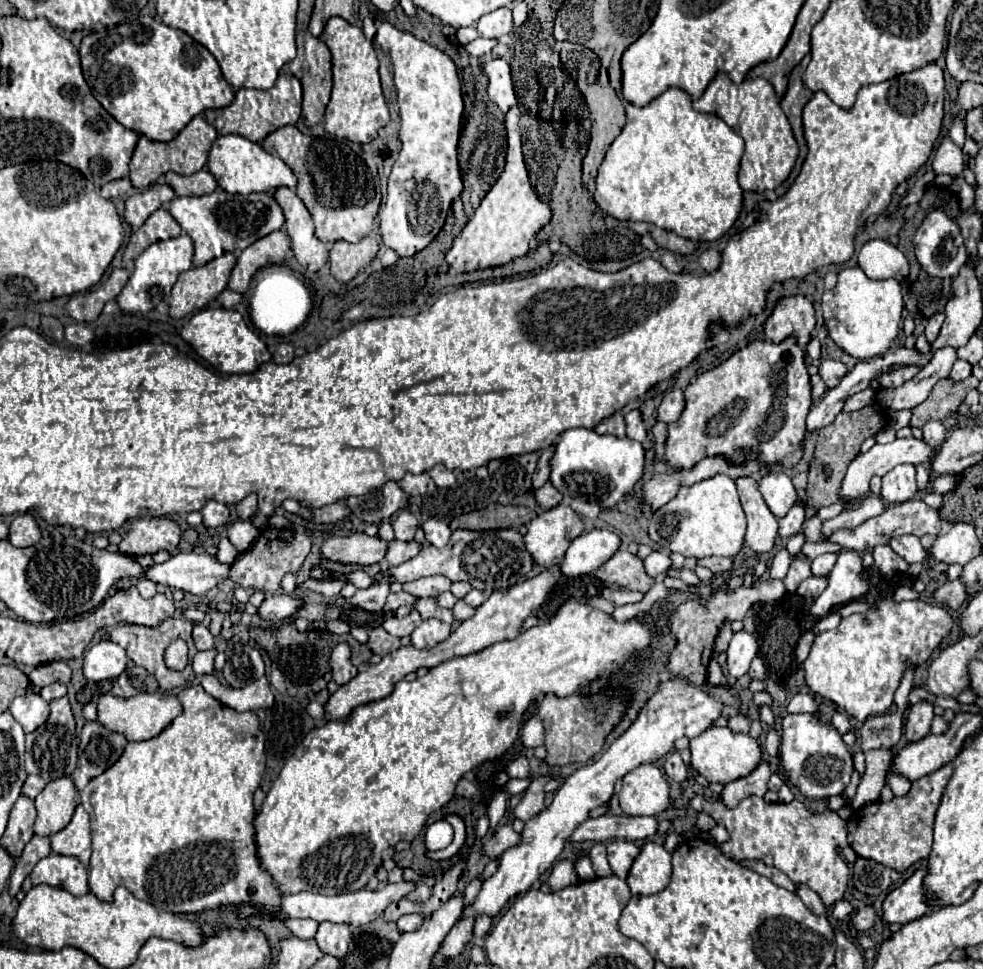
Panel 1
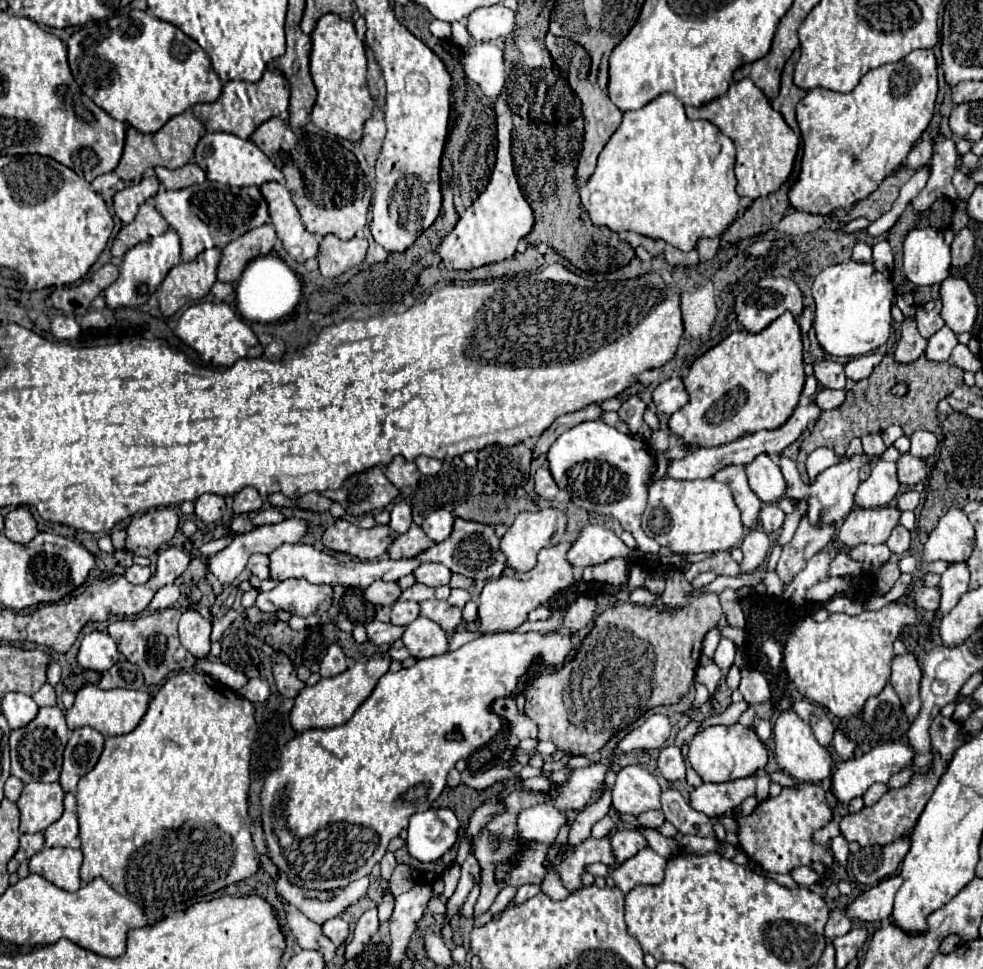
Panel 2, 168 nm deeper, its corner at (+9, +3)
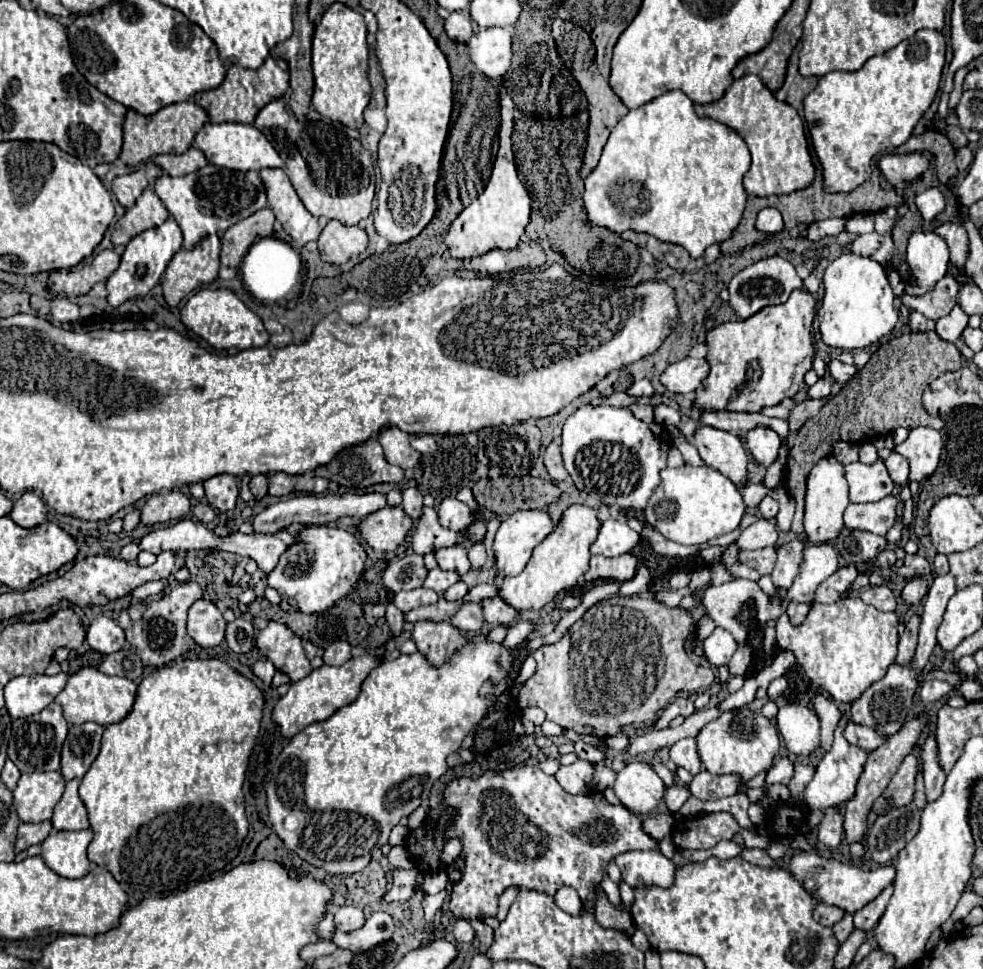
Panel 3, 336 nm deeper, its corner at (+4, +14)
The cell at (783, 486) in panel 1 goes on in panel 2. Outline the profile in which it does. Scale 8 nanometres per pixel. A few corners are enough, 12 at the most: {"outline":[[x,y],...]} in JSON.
{"outline":[[757,455],[745,467],[749,487],[763,503],[787,491],[775,459]]}

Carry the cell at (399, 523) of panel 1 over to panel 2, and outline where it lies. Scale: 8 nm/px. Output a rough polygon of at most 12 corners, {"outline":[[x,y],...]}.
{"outline":[[401,501],[391,509],[389,527],[405,533],[411,525],[411,507]]}

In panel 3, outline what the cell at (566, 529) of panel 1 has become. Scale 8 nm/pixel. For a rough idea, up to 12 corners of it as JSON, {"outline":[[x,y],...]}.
{"outline":[[518,510],[494,538],[498,578],[524,570],[554,530],[546,510]]}

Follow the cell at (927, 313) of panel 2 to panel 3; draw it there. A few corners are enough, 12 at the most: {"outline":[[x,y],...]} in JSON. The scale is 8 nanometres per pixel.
{"outline":[[944,276],[926,296],[904,296],[906,308],[932,320],[948,316],[958,282]]}

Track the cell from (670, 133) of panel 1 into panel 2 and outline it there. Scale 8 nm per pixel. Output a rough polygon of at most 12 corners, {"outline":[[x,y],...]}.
{"outline":[[673,93],[625,111],[595,225],[691,251],[739,211],[735,145]]}

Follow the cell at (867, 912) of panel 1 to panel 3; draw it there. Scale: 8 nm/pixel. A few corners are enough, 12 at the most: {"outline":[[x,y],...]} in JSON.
{"outline":[[818,904],[814,920],[822,926],[834,926],[844,910],[838,906]]}

